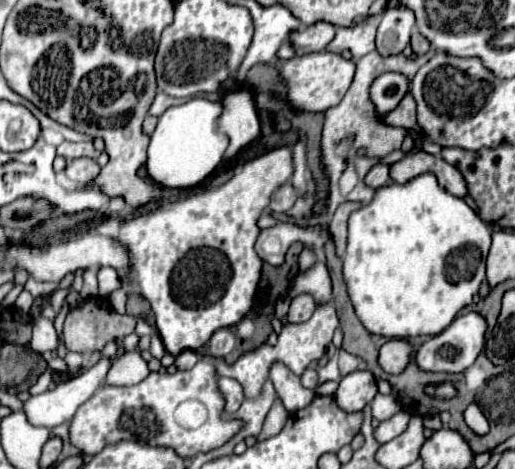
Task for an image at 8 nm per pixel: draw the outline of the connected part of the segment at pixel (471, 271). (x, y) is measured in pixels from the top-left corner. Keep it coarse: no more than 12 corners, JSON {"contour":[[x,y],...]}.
{"contour":[[434,174],[350,214],[366,330],[436,336],[486,280],[490,230]]}

